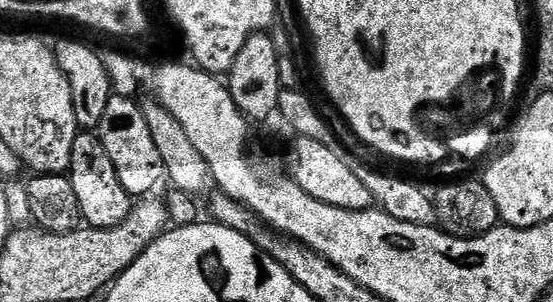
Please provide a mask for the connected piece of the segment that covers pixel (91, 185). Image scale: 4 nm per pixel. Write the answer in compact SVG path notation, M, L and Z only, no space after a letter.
M80 132L74 140L70 177L74 184L74 193L78 196L81 219L89 227L105 230L122 224L122 220L126 220L131 213L133 195L122 188L122 180L118 180L118 172L114 172L114 160L110 160L110 152L106 152L99 133Z

